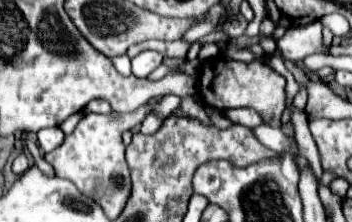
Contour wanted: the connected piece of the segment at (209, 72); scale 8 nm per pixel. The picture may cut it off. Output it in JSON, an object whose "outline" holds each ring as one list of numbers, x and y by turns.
{"outline":[[263,57,253,59,249,63,227,59,227,63,219,61,219,69,215,63,207,63,201,71,201,97,205,105,215,109,233,109,233,107,249,107,255,109,265,125,279,127,281,115,285,111,285,77,273,71]]}

